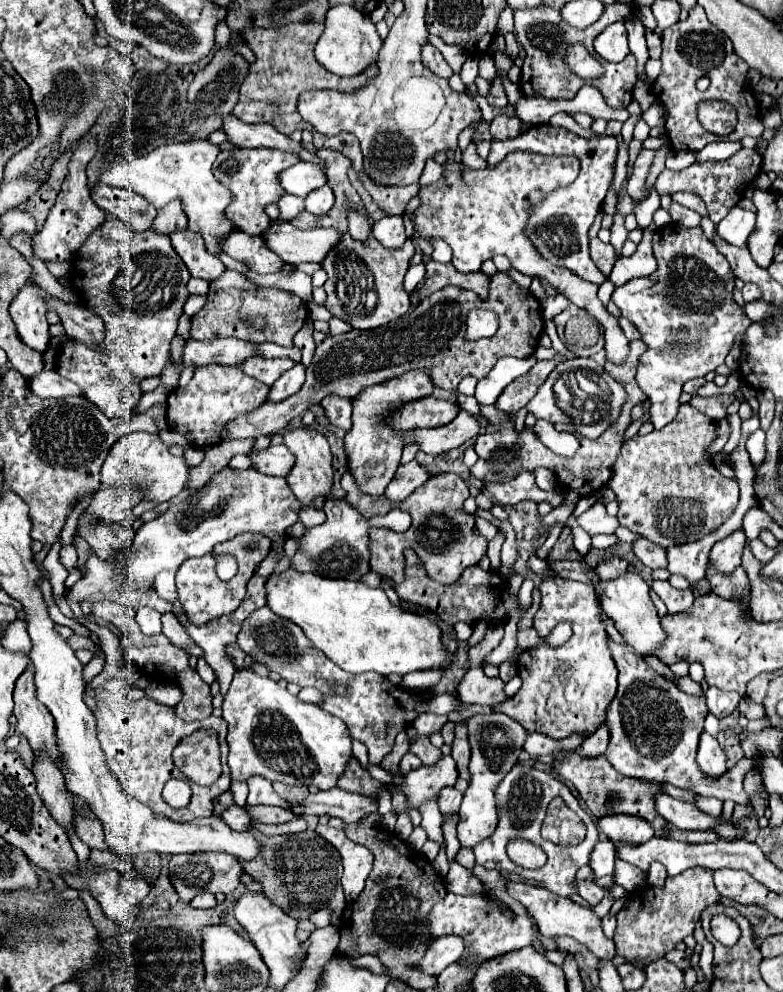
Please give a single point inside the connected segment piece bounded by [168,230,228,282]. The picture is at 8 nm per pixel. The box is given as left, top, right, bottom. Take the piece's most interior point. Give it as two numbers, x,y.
190,246

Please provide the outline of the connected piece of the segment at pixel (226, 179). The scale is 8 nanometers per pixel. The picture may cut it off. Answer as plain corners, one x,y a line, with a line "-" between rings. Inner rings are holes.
248,148
248,150
222,150
214,162
214,176
232,192
232,204
226,208
226,218
234,228
246,234
260,234
272,222
264,208
276,204
286,190
280,186
280,172
300,162
296,154
276,148

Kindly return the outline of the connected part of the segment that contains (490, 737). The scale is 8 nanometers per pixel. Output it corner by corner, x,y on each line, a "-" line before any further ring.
490,712
490,714
476,714
466,722
468,728
468,740
472,748
470,758
470,786
464,792
464,800
460,806
460,822
458,822
458,840
462,848
474,848
482,840
494,834
498,826
498,814
496,814
496,798
494,790
502,782
502,778
512,770
512,766
518,762
520,750
526,742
526,730
512,718
508,718
502,712

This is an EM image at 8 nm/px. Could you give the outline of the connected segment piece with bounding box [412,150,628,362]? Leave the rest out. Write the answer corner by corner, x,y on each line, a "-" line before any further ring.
526,150
508,154
500,164
490,166
488,170
468,168
464,162
456,162
452,158
444,164
444,176
438,182
420,188
418,198
422,204
412,216
414,234
426,242
444,240
452,248
452,264
460,272
478,272
484,260
490,260
496,254
508,256
518,272
546,280
562,294
568,294
572,304
594,316
604,326
606,358
612,362
624,362
628,356
628,340
622,334
618,320
610,316
606,306
598,300
598,286
542,258
526,236
526,224
534,206
550,192
570,186
578,172
580,160
576,156
548,158

